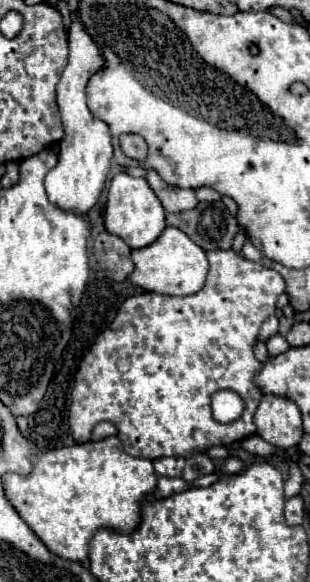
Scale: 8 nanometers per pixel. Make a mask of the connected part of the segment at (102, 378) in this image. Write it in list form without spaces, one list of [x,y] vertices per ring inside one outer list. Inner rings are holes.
[[[233,250],[207,252],[207,260],[209,274],[199,292],[183,298],[155,292],[129,296],[117,310],[113,322],[97,336],[79,364],[71,392],[69,424],[77,444],[89,442],[93,426],[103,420],[115,424],[127,454],[147,460],[163,456],[191,458],[213,446],[241,442],[255,434],[253,414],[263,396],[255,384],[255,374],[263,368],[263,362],[253,356],[253,346],[261,324],[277,310],[275,304],[279,294],[285,292],[285,280],[277,270],[245,260]],[[217,390],[233,390],[243,398],[245,410],[237,420],[221,424],[213,418],[211,396]]]

